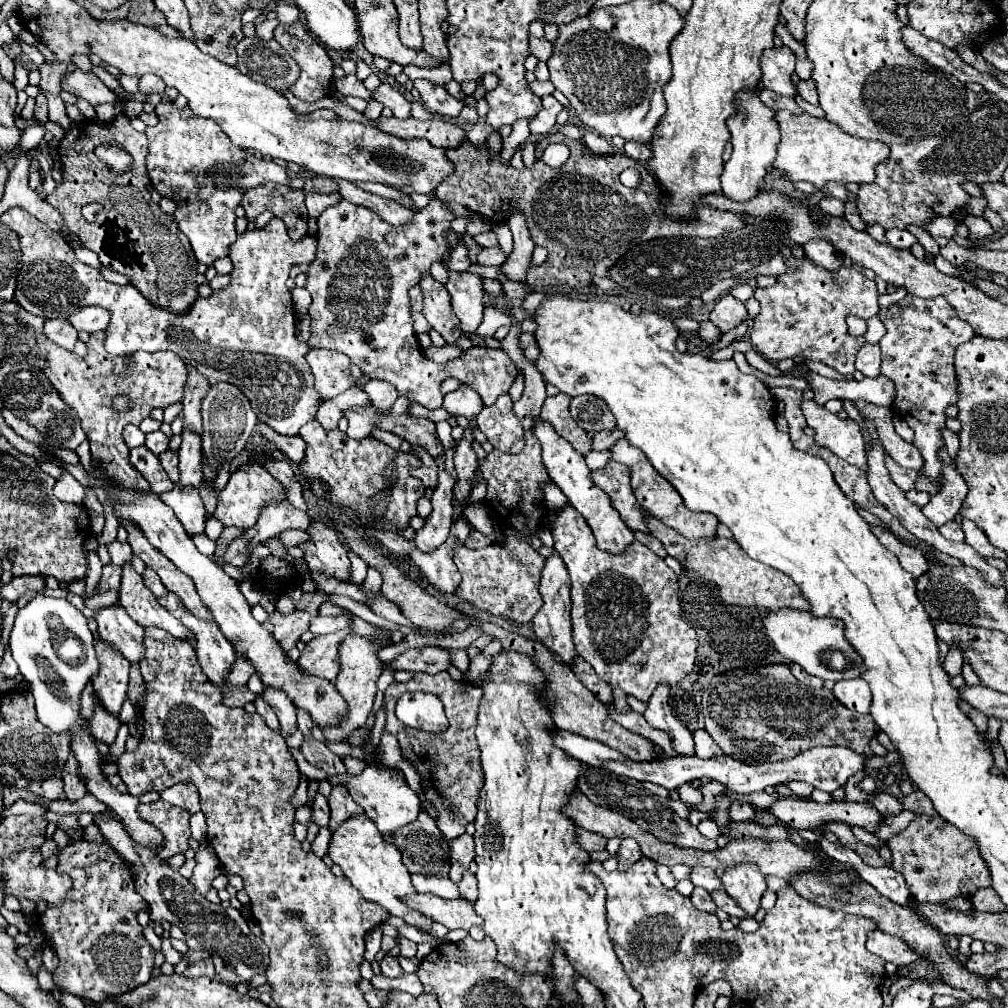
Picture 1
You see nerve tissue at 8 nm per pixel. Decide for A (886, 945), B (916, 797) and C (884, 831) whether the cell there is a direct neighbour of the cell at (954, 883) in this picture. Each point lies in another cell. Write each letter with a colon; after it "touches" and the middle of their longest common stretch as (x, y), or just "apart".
A: apart
B: touches (926, 814)
C: touches (902, 829)

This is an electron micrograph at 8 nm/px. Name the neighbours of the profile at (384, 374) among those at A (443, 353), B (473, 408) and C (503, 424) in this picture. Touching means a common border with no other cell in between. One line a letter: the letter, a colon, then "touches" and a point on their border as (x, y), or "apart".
A: touches (440, 363)
B: touches (475, 391)
C: touches (499, 396)

